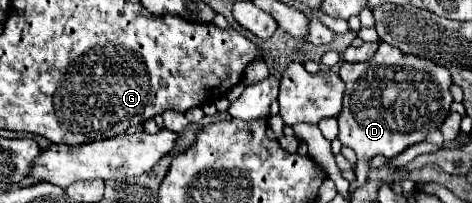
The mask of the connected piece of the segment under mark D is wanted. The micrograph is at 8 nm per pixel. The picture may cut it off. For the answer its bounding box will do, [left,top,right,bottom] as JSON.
[339,42,453,174]

